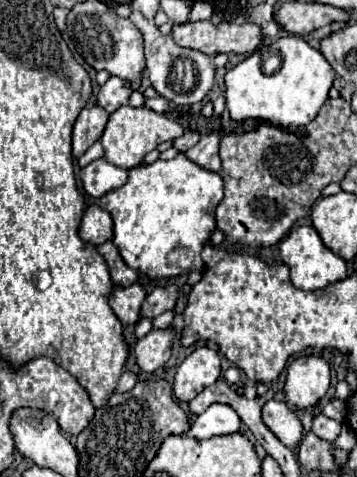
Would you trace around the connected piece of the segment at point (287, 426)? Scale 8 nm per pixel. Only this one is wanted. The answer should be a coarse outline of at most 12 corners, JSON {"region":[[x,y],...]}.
{"region":[[266,401],[262,421],[290,449],[300,419],[282,401]]}

